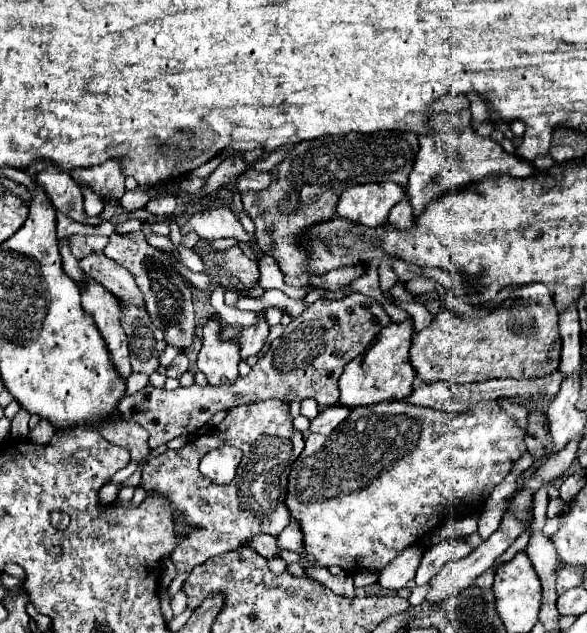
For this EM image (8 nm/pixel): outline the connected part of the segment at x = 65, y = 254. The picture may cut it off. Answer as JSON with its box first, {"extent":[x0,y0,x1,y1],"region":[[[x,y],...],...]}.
{"extent":[60,239,88,287],"region":[[[66,239],[60,241],[60,255],[62,255],[62,269],[64,269],[64,273],[66,273],[78,287],[86,285],[86,283],[88,283],[88,277],[86,277],[86,275],[82,273],[82,269],[78,267],[74,255],[70,253],[70,247],[68,247],[68,241],[66,241]]]}

